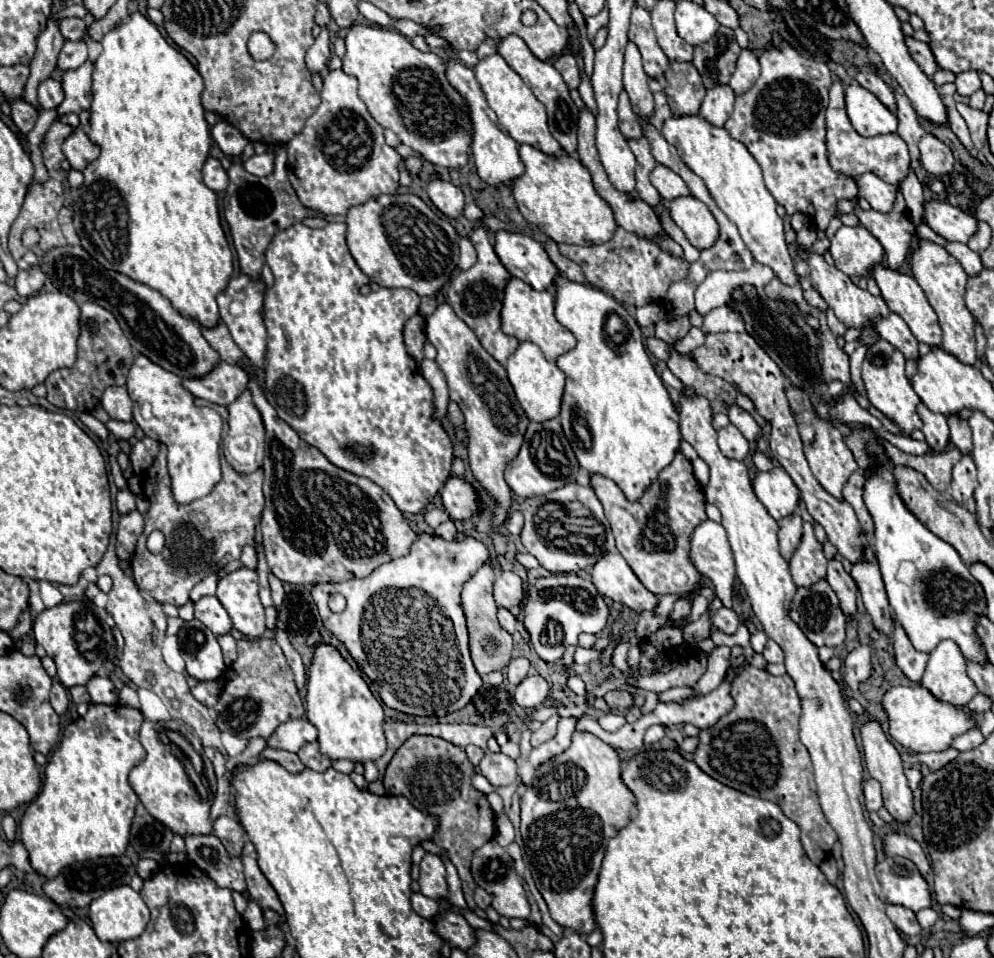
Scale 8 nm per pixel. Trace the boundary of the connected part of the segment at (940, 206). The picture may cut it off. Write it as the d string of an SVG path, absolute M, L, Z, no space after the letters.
M930 201L924 205L924 221L946 241L968 243L968 239L978 231L978 221L974 215L950 205L948 201Z

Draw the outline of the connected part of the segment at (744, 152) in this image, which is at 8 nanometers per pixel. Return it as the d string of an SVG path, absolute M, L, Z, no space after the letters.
M700 115L668 119L662 127L662 135L676 147L680 159L690 167L690 171L694 171L706 183L720 211L738 227L740 237L754 259L768 265L784 285L796 285L798 275L784 241L784 225L782 217L776 213L776 199L766 189L762 169L748 149L740 141L732 139L726 129L712 127Z

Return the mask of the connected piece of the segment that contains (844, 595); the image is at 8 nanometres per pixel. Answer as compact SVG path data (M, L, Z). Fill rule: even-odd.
M830 561L828 563L828 577L826 581L830 583L830 587L834 589L834 593L840 599L840 609L844 611L846 619L850 621L856 613L856 599L858 599L858 587L856 581L852 579L850 573L844 571L840 561Z

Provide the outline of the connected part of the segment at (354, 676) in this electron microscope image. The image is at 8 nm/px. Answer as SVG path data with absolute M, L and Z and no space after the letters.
M320 643L320 647L316 647L306 689L306 715L318 729L318 745L322 755L330 761L350 759L352 763L376 761L384 755L386 737L382 729L382 703L372 695L362 675L354 671L332 645Z

